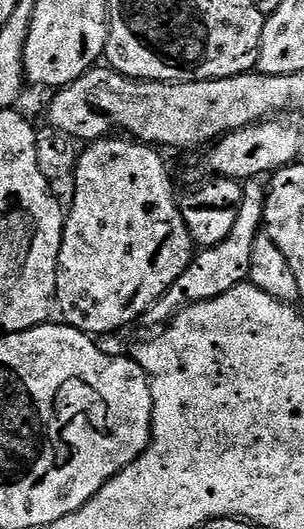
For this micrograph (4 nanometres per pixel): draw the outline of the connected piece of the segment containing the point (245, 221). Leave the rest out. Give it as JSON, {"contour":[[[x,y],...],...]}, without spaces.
{"contour":[[[257,181],[244,184],[243,205],[239,205],[239,218],[231,228],[231,233],[227,233],[227,237],[219,245],[206,247],[194,254],[185,272],[175,281],[175,285],[171,285],[171,289],[167,289],[167,293],[163,293],[163,297],[159,297],[159,301],[155,301],[155,305],[151,305],[151,309],[145,312],[143,323],[149,327],[157,327],[153,329],[164,328],[192,303],[206,303],[215,297],[223,297],[223,293],[231,293],[231,289],[248,280],[251,249],[255,249],[255,241],[258,235],[262,234],[265,221],[266,188],[262,184],[260,187],[259,184]]]}

